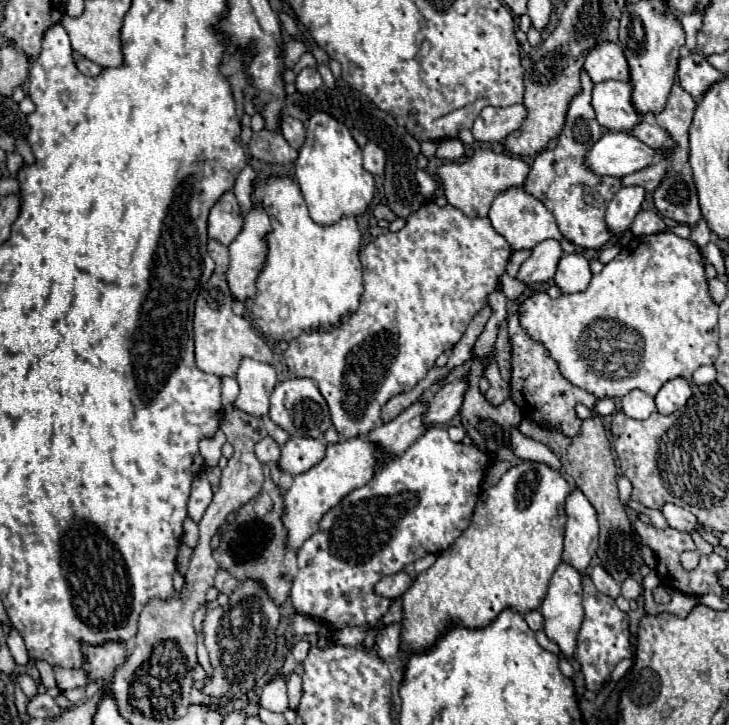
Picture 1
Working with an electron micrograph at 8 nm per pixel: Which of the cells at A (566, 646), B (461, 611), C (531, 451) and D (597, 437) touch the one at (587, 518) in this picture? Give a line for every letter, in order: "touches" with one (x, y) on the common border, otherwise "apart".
A: touches (573, 566)
B: touches (563, 524)
C: apart
D: touches (596, 514)

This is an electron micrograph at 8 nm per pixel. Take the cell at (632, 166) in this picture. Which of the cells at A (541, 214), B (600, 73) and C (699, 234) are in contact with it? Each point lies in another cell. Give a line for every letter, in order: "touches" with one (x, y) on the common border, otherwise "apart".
A: apart
B: apart
C: apart

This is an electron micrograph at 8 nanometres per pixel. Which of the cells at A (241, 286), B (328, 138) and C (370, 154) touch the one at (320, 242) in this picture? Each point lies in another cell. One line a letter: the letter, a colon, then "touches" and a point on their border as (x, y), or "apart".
A: touches (266, 242)
B: touches (308, 211)
C: apart

